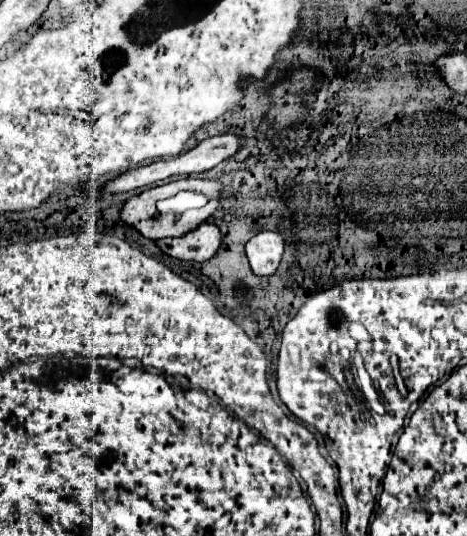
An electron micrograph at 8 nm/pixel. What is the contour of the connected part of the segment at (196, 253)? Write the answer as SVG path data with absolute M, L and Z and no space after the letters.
M201 223L197 229L173 237L173 239L157 239L157 247L175 259L181 261L209 261L221 247L221 233L213 223Z

